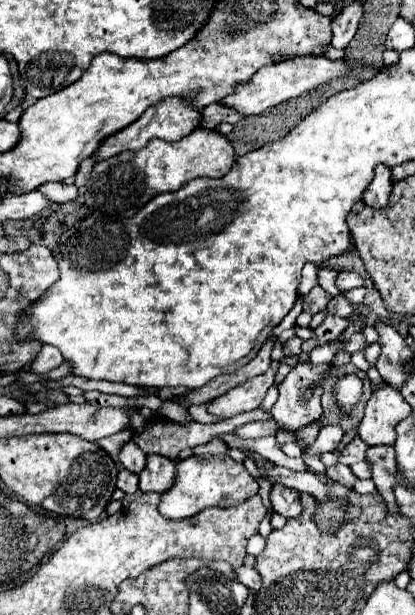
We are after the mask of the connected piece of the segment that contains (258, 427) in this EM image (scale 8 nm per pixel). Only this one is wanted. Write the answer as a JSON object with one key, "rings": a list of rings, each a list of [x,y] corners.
{"rings":[[[271,418],[271,420],[261,420],[261,422],[249,422],[237,428],[235,434],[241,438],[263,438],[263,436],[275,436],[279,430],[283,428]]]}

